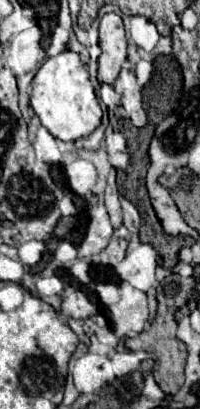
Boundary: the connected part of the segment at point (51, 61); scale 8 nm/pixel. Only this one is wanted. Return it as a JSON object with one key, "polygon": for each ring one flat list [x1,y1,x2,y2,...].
{"polygon":[[63,51,49,57,31,83,31,107,39,117,41,125,61,141,77,141,79,137,91,135,101,123,101,107,95,97,95,87,89,81,85,63,73,51]]}

